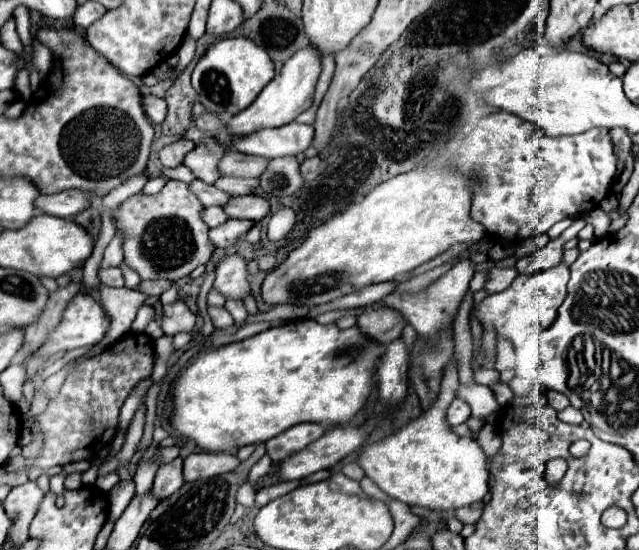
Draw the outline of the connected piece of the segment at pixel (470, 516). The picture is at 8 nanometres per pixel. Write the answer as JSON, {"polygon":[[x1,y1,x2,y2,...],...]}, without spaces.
{"polygon":[[483,502,474,504,470,507,463,507,455,511,455,516,463,524,476,524,483,512]]}

